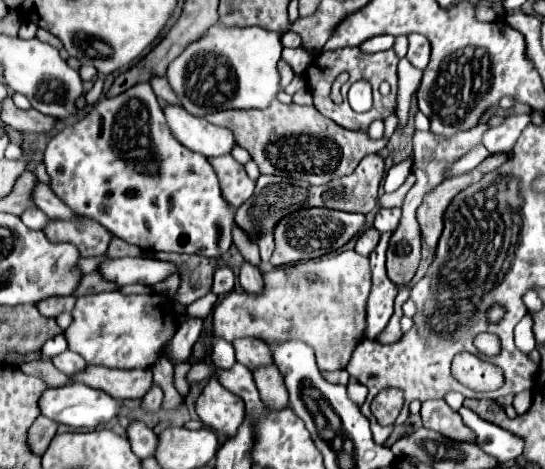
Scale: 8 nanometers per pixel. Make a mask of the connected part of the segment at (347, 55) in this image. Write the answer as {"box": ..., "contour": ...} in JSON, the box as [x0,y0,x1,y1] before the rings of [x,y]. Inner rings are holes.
{"box":[304,48,398,130],"contour":[[[338,48],[338,50],[332,50],[332,52],[320,52],[320,54],[316,54],[314,60],[312,60],[312,64],[306,68],[304,78],[306,78],[308,90],[310,90],[312,100],[314,100],[314,108],[316,108],[320,114],[324,114],[326,118],[334,120],[336,124],[340,124],[340,126],[344,126],[344,128],[348,128],[348,130],[368,130],[370,122],[374,122],[374,120],[378,120],[378,118],[380,118],[380,120],[386,120],[386,116],[396,110],[396,82],[398,82],[396,66],[398,66],[398,56],[394,54],[394,50],[384,50],[384,52],[376,52],[376,54],[364,54],[364,52],[360,52],[360,48]],[[342,72],[348,72],[348,74],[350,74],[350,80],[348,80],[348,84],[344,86],[346,92],[348,92],[350,84],[354,84],[354,82],[360,80],[360,78],[366,78],[366,80],[372,84],[374,104],[372,104],[372,108],[370,108],[368,112],[356,114],[356,112],[350,108],[350,104],[348,104],[346,98],[344,98],[342,104],[334,104],[334,102],[330,100],[330,96],[328,96],[328,94],[330,94],[330,86],[332,86],[334,78],[336,78],[338,74],[342,74]],[[382,80],[388,80],[390,86],[392,86],[392,92],[390,92],[388,96],[380,96],[380,92],[378,92],[378,86],[380,86]]]}

